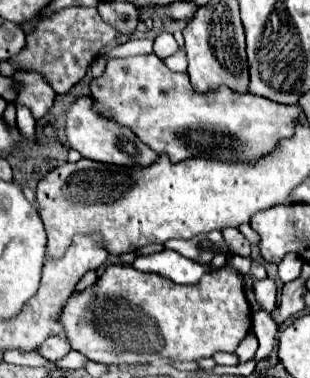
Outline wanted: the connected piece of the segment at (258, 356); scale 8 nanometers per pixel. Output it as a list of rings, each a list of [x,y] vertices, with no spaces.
[[[260,310],[252,316],[252,329],[257,340],[259,340],[259,348],[257,348],[255,356],[253,356],[253,360],[261,362],[271,354],[273,346],[276,345],[279,324],[276,324],[269,312]]]

